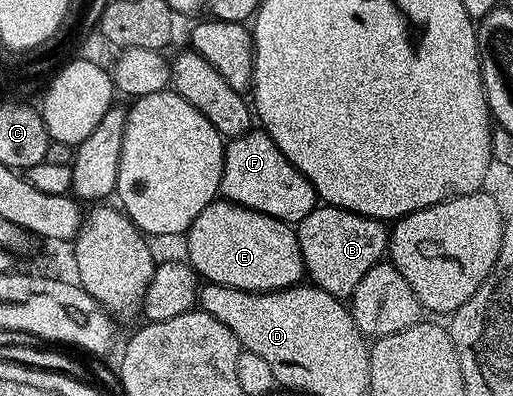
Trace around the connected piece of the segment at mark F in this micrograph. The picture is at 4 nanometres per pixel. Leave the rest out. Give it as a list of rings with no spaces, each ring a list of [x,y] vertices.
[[[252,128],[226,143],[219,194],[228,202],[236,202],[238,206],[268,214],[288,224],[298,224],[317,205],[313,184],[309,184],[306,176],[261,128]]]

